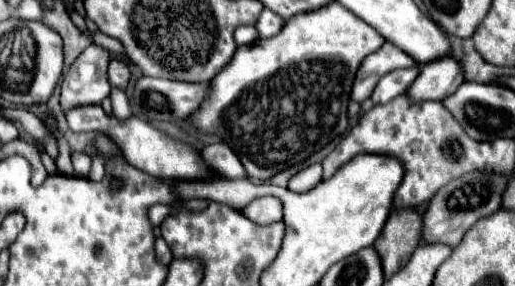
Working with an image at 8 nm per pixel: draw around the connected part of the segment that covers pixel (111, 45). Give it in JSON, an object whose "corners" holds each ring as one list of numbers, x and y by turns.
{"corners":[[99,31,93,34,93,42,94,44,102,46,112,53,124,54,124,48,118,40,113,39]]}

